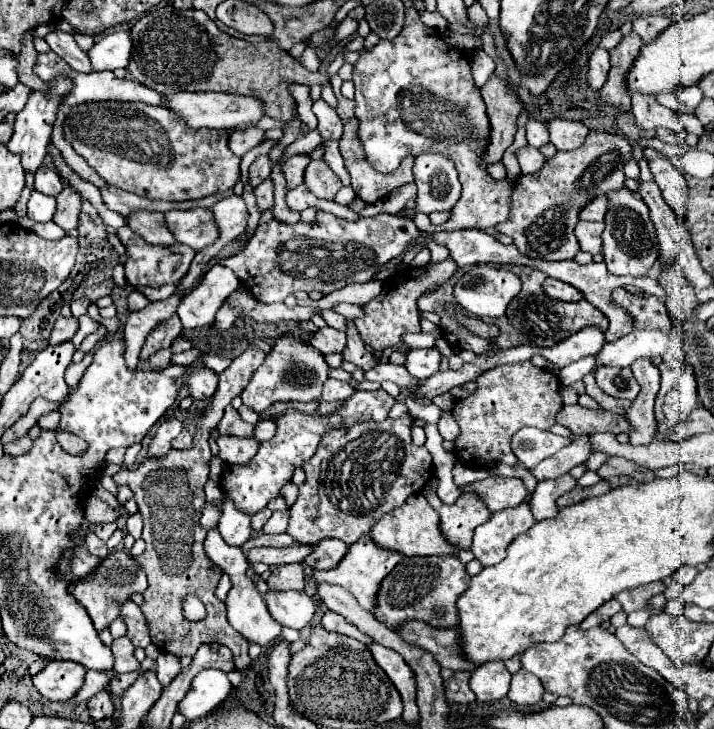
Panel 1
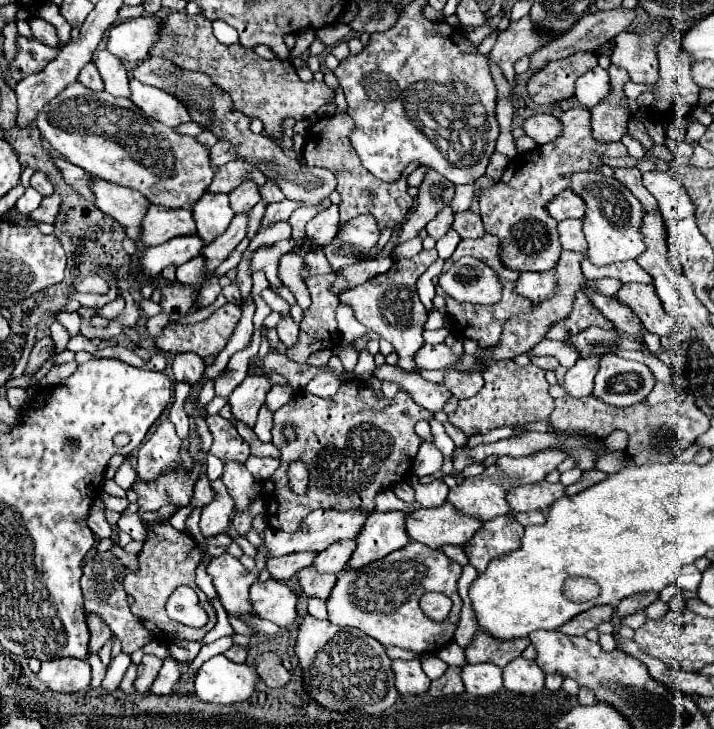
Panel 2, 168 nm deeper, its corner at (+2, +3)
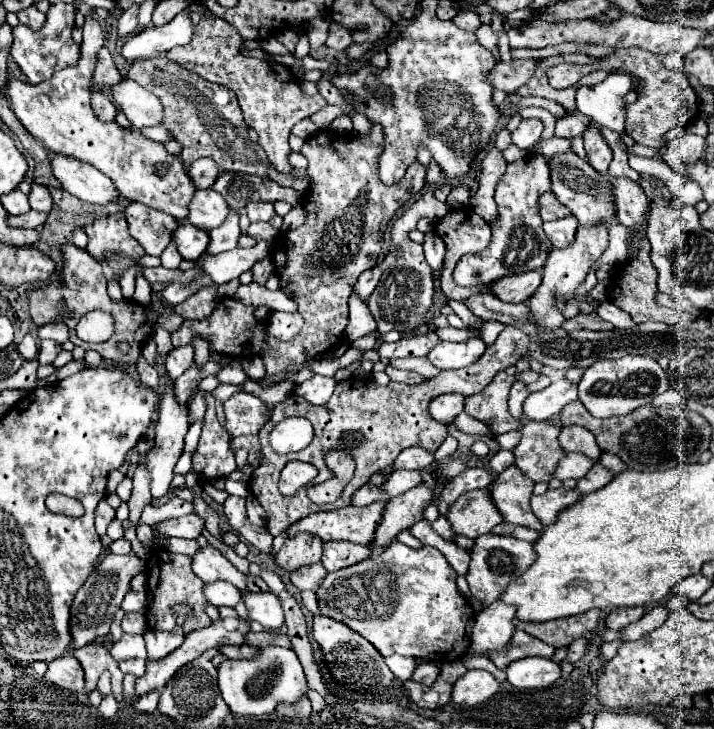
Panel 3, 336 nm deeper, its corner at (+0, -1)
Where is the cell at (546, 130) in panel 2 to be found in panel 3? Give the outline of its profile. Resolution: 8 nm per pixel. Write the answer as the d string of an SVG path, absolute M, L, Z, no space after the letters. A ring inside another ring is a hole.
M538 118L522 120L520 126L512 132L512 144L516 144L522 150L528 150L530 146L534 146L540 140L542 130L544 130L542 120L538 120Z

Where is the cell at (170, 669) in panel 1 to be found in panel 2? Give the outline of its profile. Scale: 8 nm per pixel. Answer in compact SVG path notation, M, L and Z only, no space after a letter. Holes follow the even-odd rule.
M166 658L158 672L158 678L152 682L154 686L150 686L150 692L158 696L168 696L172 694L178 678L180 678L180 664L174 658Z

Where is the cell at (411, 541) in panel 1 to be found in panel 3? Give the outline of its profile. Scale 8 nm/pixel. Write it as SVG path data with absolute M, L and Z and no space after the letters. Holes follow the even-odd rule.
M486 488L462 494L450 506L446 518L452 526L452 534L466 538L478 538L502 522L502 516L494 508Z

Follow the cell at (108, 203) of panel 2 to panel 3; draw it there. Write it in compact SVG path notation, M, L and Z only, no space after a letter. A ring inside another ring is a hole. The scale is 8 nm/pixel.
M54 154L52 170L54 170L54 176L62 182L62 188L84 202L102 206L102 204L114 204L120 200L120 194L114 188L112 180L90 164Z

